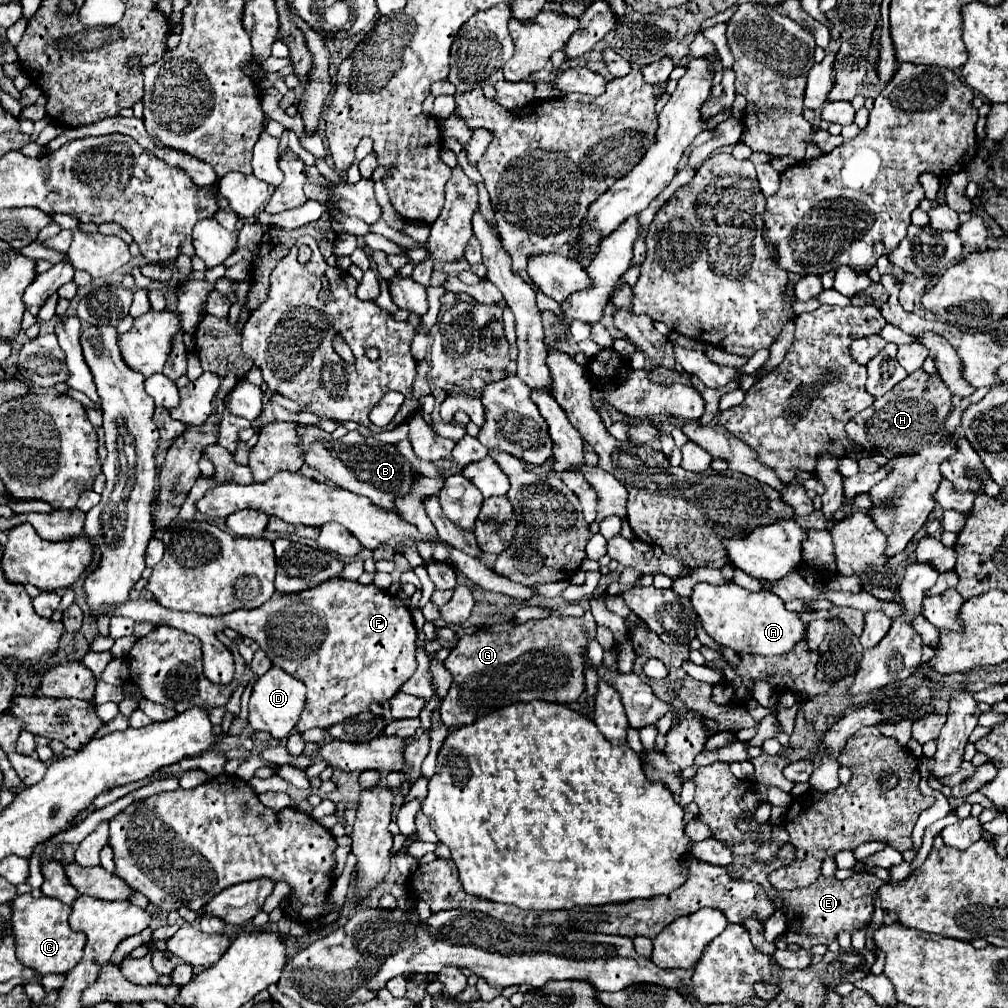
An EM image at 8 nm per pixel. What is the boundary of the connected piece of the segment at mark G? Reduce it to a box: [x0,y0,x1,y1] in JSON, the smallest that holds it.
[440,611,596,729]

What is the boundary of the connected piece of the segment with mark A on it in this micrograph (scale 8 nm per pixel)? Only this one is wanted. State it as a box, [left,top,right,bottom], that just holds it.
[692,583,806,655]

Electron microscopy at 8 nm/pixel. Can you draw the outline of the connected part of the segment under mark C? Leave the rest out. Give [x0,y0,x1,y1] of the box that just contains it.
[12,893,86,975]

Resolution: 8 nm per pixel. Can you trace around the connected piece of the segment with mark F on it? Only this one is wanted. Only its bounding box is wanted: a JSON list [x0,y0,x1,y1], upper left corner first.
[110,579,416,733]

